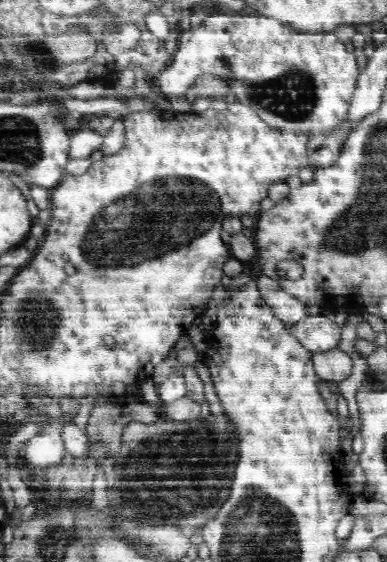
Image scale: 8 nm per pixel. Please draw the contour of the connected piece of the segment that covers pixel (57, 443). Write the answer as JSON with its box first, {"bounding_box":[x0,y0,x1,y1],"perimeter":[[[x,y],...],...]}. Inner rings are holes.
{"bounding_box":[23,400,70,470],"perimeter":[[[25,400],[28,404],[34,404],[42,414],[47,415],[52,420],[50,423],[45,422],[44,429],[25,443],[23,456],[25,456],[28,466],[37,470],[47,470],[59,466],[66,451],[61,433],[63,433],[63,427],[70,421],[63,418],[63,410],[59,403],[55,403],[54,400]]]}

